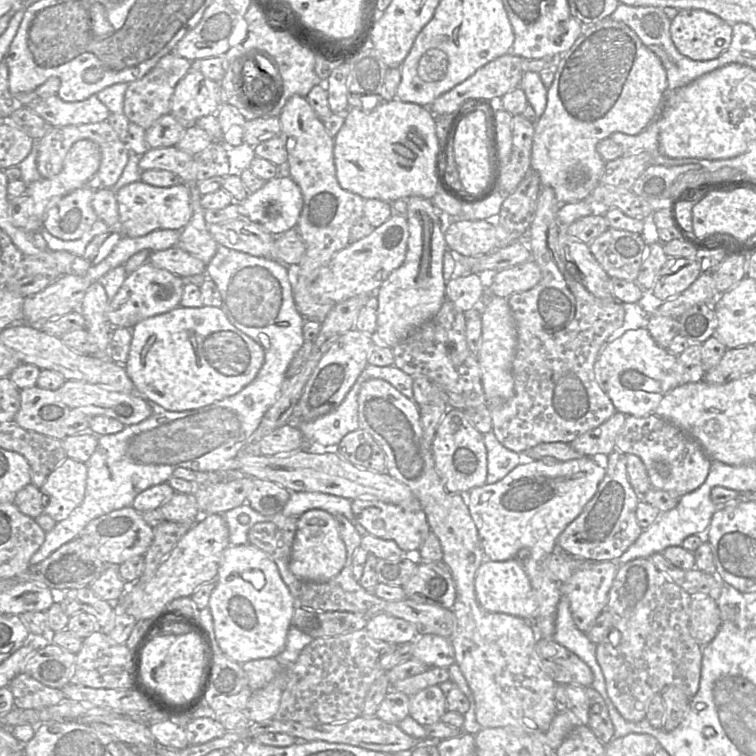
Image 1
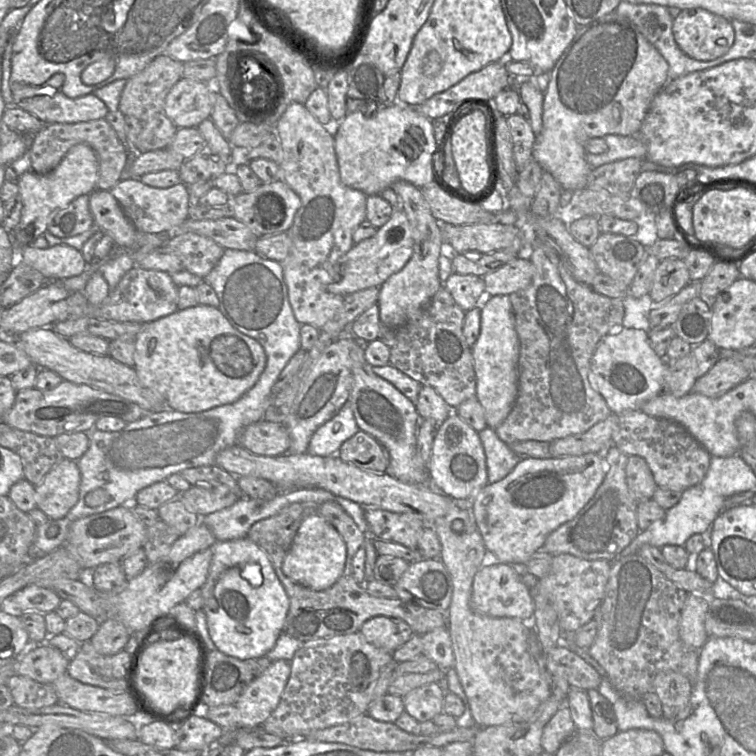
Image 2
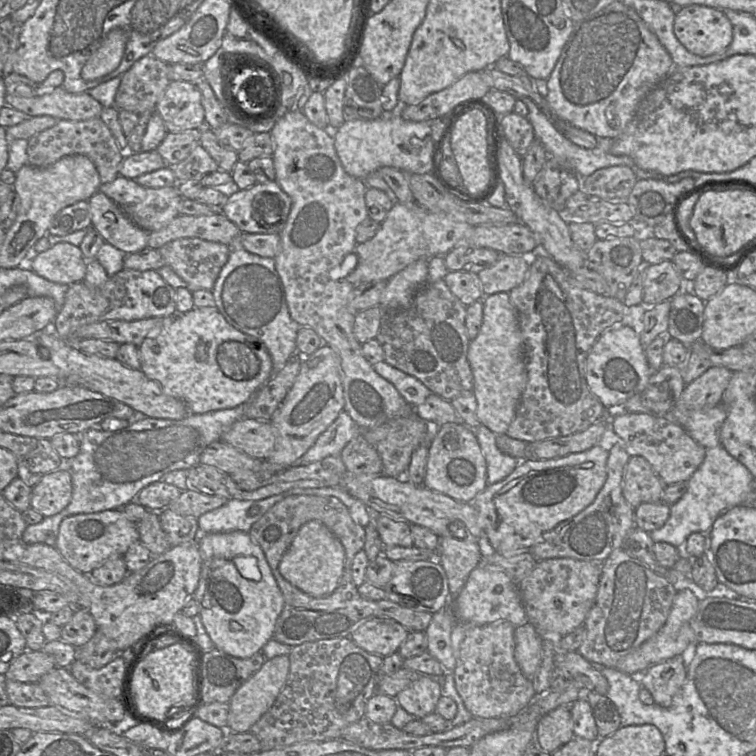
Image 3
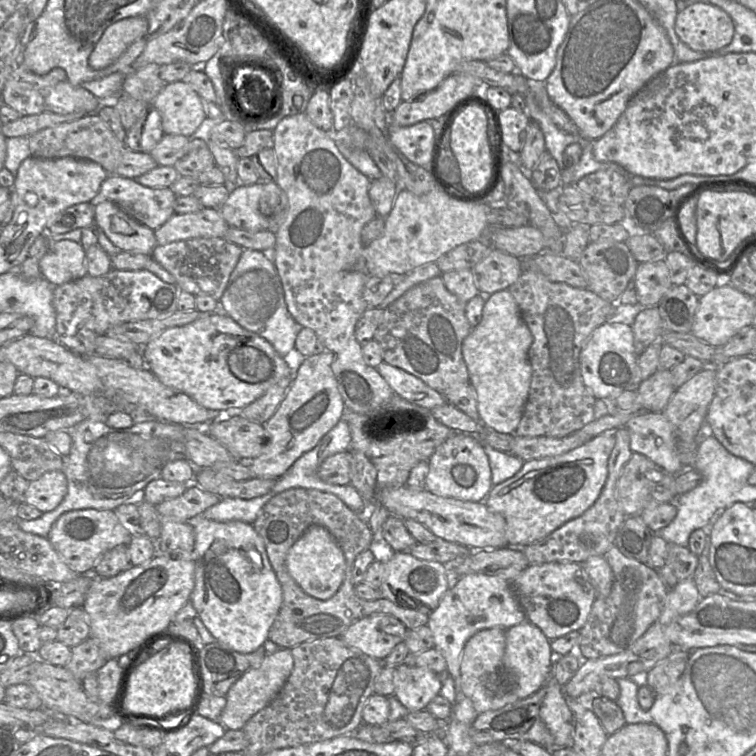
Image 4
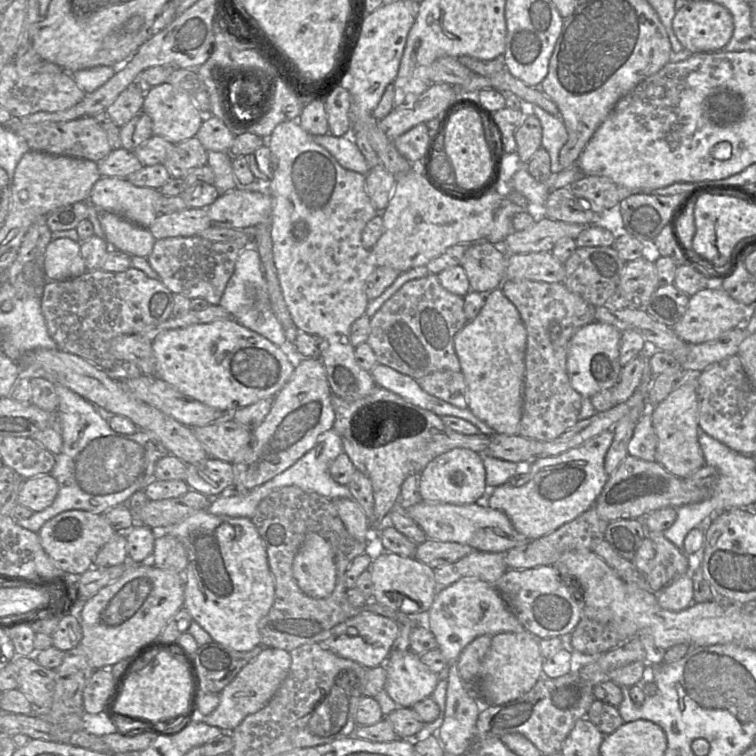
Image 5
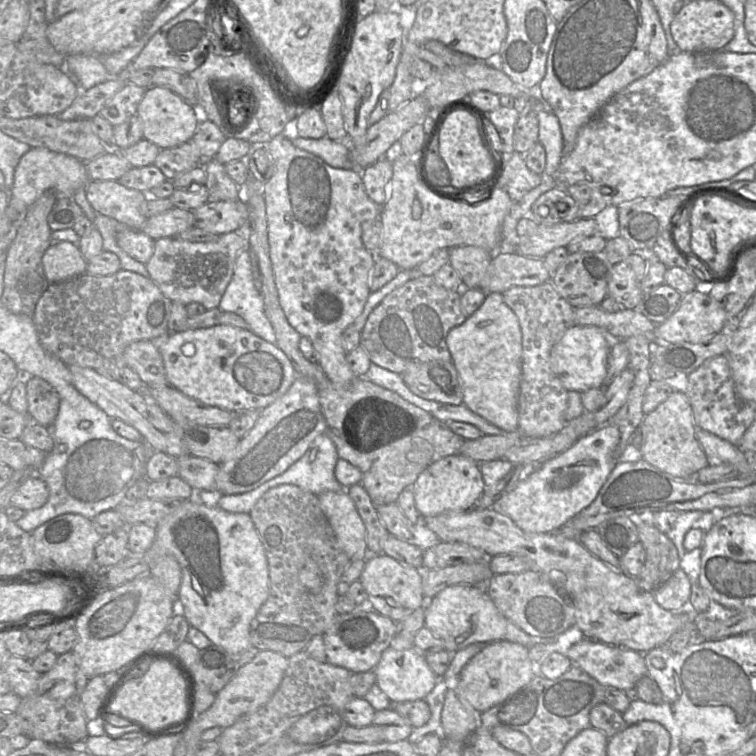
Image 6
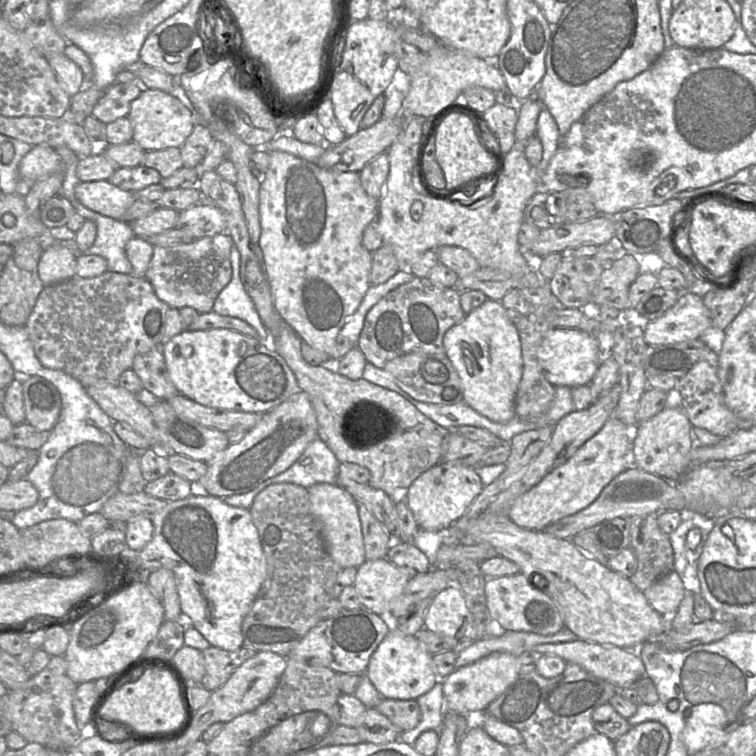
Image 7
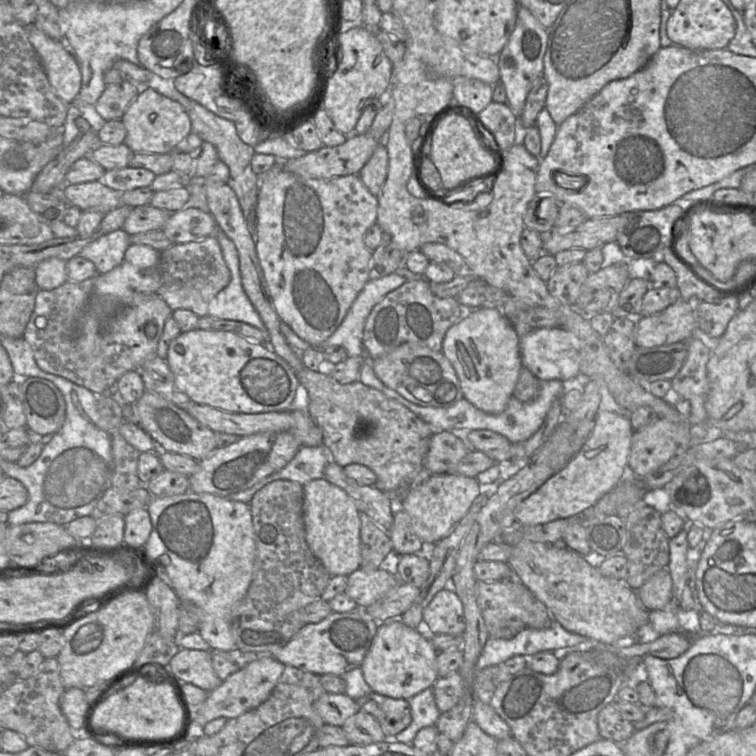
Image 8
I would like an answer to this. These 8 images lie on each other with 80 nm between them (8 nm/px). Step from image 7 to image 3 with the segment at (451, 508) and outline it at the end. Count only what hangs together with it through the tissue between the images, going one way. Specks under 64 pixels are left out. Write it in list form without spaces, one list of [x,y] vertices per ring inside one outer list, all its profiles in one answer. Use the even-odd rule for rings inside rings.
[[[446,423],[431,433],[424,486],[460,502],[472,503],[488,486],[487,464],[472,429],[463,423]]]

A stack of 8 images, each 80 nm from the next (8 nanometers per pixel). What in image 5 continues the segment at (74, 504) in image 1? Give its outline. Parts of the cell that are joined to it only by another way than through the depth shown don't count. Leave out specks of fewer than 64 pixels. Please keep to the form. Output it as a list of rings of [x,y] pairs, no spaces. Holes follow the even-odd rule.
[[[50,474],[26,479],[22,483],[17,503],[33,512],[41,512],[52,505],[58,490],[58,483]]]

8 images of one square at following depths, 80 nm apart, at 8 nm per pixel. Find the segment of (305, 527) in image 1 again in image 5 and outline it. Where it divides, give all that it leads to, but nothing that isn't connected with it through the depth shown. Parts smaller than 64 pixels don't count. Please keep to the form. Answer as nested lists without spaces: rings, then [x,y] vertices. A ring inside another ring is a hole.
[[[309,533],[294,558],[293,575],[306,595],[329,597],[336,585],[336,566],[330,543],[317,533]]]

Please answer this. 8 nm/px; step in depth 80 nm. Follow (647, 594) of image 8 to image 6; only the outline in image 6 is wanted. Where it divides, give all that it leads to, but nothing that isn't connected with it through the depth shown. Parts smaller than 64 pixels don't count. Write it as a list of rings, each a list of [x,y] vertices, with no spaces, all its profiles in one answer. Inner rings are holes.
[[[678,569],[653,593],[656,602],[669,611],[680,611],[690,599],[692,584],[686,573]]]

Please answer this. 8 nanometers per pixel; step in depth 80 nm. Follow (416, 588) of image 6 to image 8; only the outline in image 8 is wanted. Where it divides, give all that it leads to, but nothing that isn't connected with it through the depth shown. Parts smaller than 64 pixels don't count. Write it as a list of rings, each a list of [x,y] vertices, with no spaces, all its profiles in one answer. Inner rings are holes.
[[[359,568],[348,576],[344,593],[356,602],[358,608],[366,608],[399,584],[397,576],[386,570]]]

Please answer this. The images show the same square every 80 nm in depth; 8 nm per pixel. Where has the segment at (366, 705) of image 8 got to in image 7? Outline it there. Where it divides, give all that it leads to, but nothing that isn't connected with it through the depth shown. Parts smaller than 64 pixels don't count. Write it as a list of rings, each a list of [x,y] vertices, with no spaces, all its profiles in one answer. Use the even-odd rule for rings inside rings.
[[[383,698],[375,709],[386,716],[400,731],[415,728],[421,719],[421,710],[416,700]]]

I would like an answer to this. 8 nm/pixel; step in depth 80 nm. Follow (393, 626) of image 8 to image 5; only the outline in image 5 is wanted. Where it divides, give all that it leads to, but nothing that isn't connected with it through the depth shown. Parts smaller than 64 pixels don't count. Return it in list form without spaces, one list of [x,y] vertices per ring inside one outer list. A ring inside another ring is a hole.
[[[410,650],[389,655],[383,665],[387,674],[384,691],[399,707],[412,708],[415,703],[430,697],[439,682],[437,674]]]

